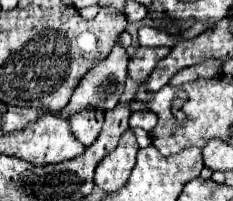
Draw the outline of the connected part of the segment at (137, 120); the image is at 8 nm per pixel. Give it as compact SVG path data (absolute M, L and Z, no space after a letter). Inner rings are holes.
M149 110L136 111L130 116L130 128L142 128L146 132L152 132L157 120L156 114Z

